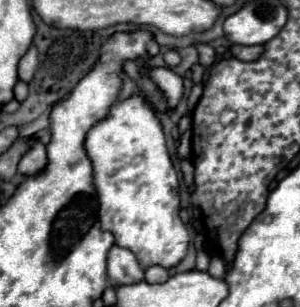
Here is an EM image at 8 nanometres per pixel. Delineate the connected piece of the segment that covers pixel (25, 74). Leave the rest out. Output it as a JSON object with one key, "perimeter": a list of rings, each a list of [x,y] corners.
{"perimeter":[[[31,45],[19,61],[19,79],[29,83],[33,79],[35,69],[37,69],[37,49],[35,49],[35,45]]]}

